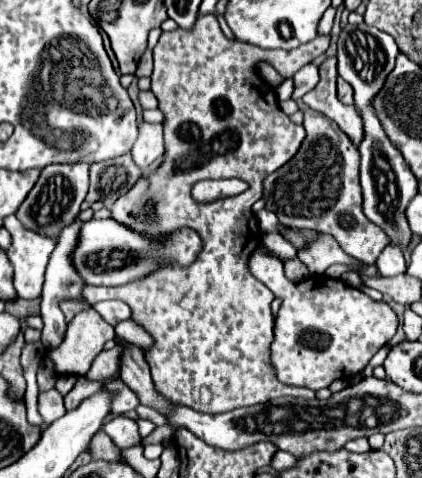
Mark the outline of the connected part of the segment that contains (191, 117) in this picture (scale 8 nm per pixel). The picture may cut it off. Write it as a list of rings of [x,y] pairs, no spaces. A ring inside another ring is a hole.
[[[200,16],[196,20],[196,24],[190,28],[190,30],[174,30],[174,32],[164,32],[154,48],[154,72],[152,72],[152,92],[154,96],[158,98],[160,102],[160,110],[164,112],[166,120],[164,120],[164,146],[166,146],[166,152],[164,152],[164,160],[162,164],[158,166],[156,172],[148,174],[148,176],[140,176],[138,182],[130,188],[130,192],[126,192],[124,196],[120,196],[112,206],[108,206],[112,218],[120,224],[124,224],[126,228],[138,232],[138,234],[144,234],[146,238],[152,238],[152,240],[158,240],[168,236],[170,232],[176,232],[176,230],[182,230],[182,228],[190,228],[194,232],[198,232],[198,236],[202,238],[202,250],[198,252],[198,258],[190,264],[190,266],[178,266],[176,264],[158,264],[158,268],[154,272],[150,272],[148,276],[144,276],[142,280],[134,280],[134,282],[128,282],[128,284],[122,284],[118,288],[106,288],[106,286],[84,286],[82,290],[82,298],[86,298],[92,306],[96,302],[102,302],[102,300],[122,300],[126,302],[130,308],[132,308],[132,320],[142,326],[154,340],[154,344],[150,348],[144,350],[144,358],[150,366],[150,372],[152,372],[152,380],[154,380],[154,386],[158,388],[158,392],[162,392],[162,396],[170,396],[170,400],[174,400],[176,404],[186,404],[198,412],[206,412],[206,414],[220,414],[220,412],[228,412],[228,410],[234,410],[238,406],[254,406],[254,404],[262,404],[266,400],[274,400],[274,398],[280,398],[280,396],[296,396],[296,398],[308,398],[308,400],[314,400],[316,394],[310,392],[308,388],[290,388],[290,386],[282,386],[278,384],[278,380],[274,380],[274,372],[270,372],[270,340],[272,340],[272,326],[274,326],[274,316],[272,316],[272,300],[274,300],[274,294],[272,290],[258,282],[252,272],[248,270],[248,258],[252,256],[252,252],[258,248],[258,244],[262,242],[262,232],[258,228],[258,220],[254,218],[254,212],[252,212],[252,204],[260,198],[262,194],[262,182],[268,174],[272,174],[274,170],[278,170],[280,166],[284,166],[292,156],[294,152],[298,152],[302,140],[306,138],[306,132],[302,126],[296,126],[290,122],[290,118],[280,110],[278,106],[278,100],[276,100],[276,94],[272,92],[272,88],[256,74],[256,64],[260,60],[266,60],[270,62],[278,72],[286,72],[286,76],[292,76],[294,72],[298,72],[302,66],[310,64],[316,56],[324,54],[326,48],[330,44],[330,38],[328,36],[318,36],[314,40],[310,40],[308,44],[302,44],[300,48],[294,48],[294,50],[264,50],[264,48],[258,48],[254,44],[246,44],[246,42],[238,42],[238,40],[228,40],[222,30],[220,30],[220,24],[214,16]],[[218,178],[238,178],[238,180],[244,180],[248,182],[248,190],[234,196],[234,198],[226,198],[226,200],[216,200],[214,204],[194,204],[192,200],[192,186],[194,182],[200,182],[200,180],[218,180]]]

